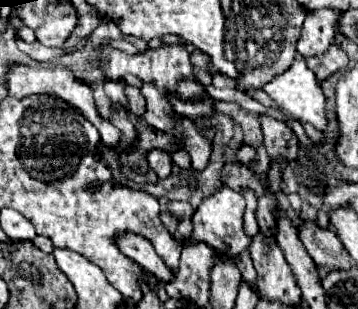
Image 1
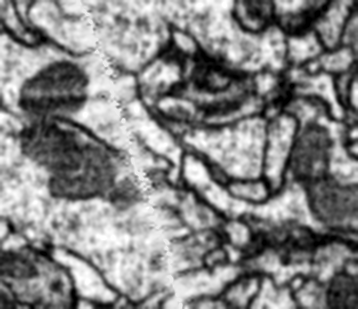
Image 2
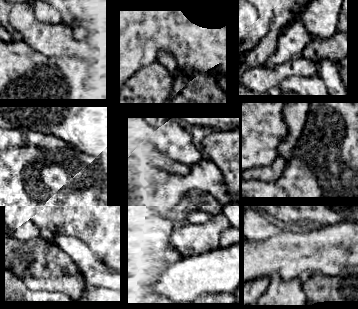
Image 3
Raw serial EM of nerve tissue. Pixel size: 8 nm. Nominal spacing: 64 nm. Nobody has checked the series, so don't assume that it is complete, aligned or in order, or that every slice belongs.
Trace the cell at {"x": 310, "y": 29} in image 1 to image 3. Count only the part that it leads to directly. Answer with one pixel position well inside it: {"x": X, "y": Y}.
{"x": 293, "y": 40}

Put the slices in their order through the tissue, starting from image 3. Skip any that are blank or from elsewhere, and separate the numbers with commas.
3, 2, 1

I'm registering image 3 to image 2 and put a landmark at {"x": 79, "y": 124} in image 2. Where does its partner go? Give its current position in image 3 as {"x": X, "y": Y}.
{"x": 59, "y": 135}

